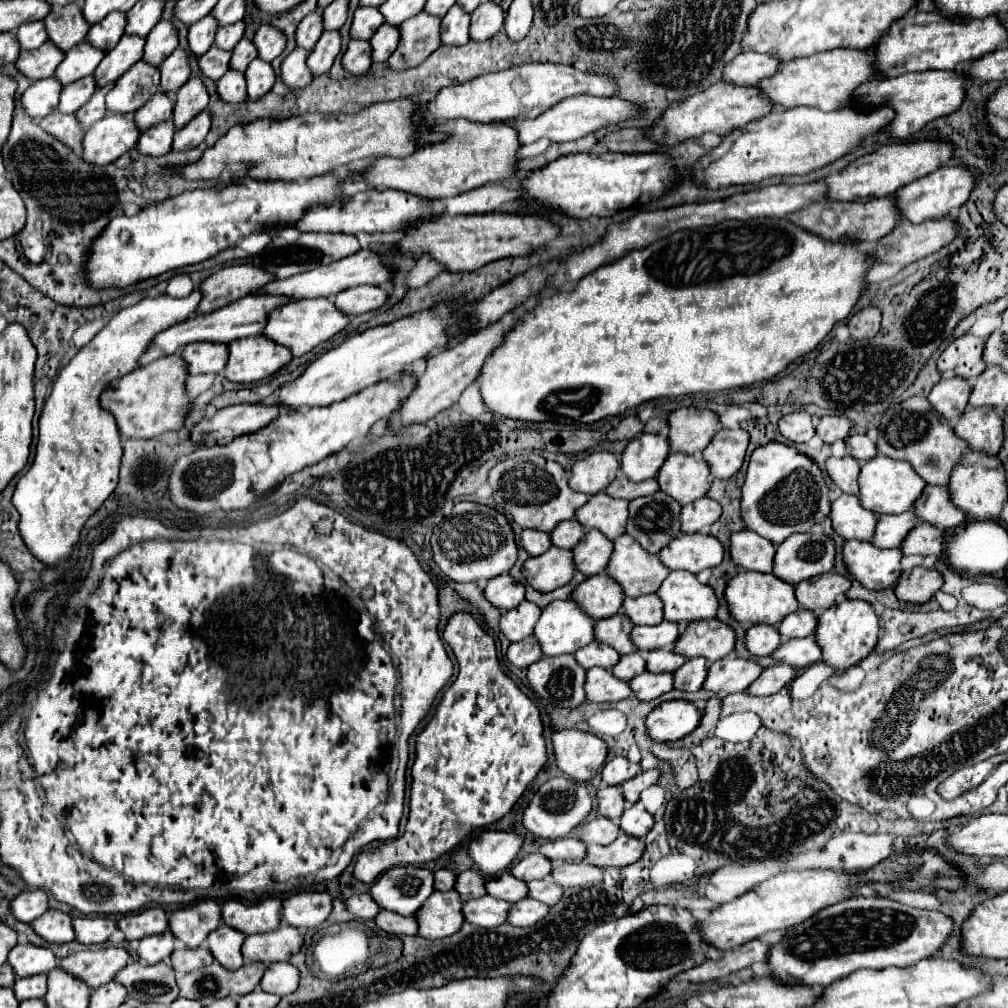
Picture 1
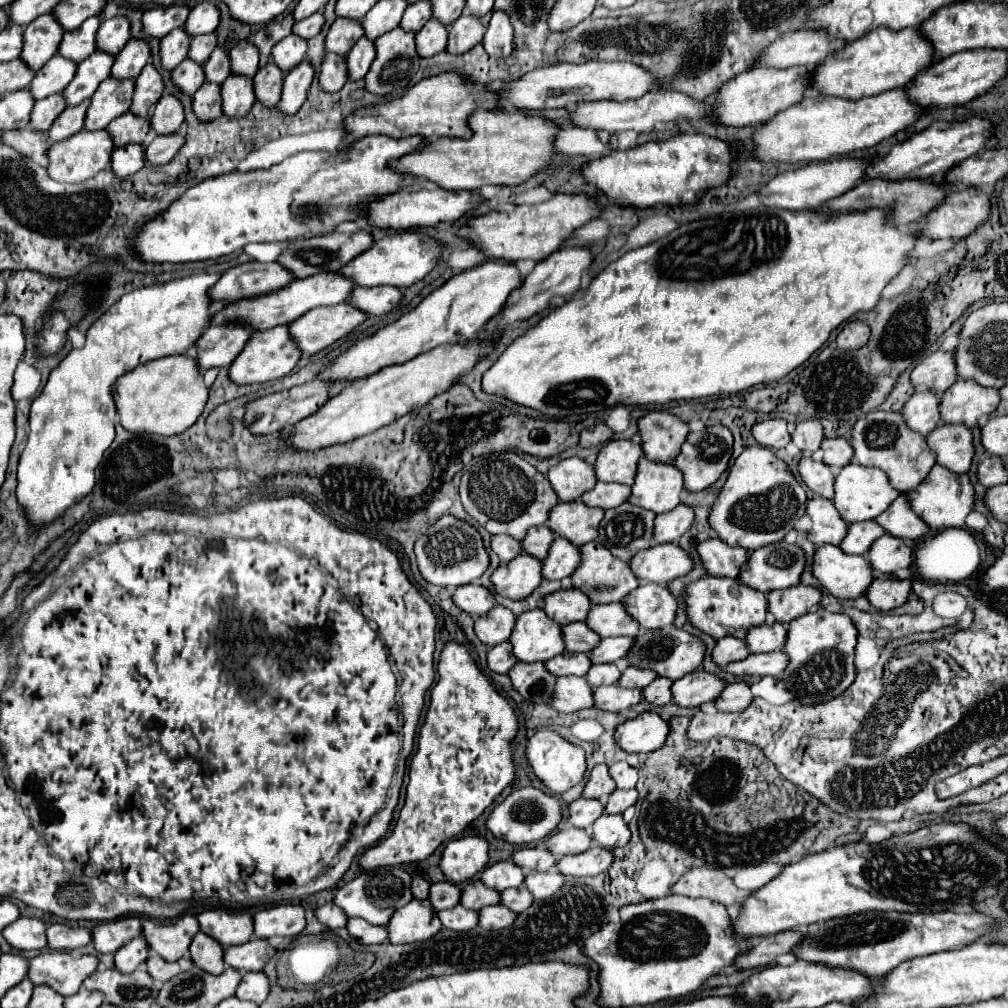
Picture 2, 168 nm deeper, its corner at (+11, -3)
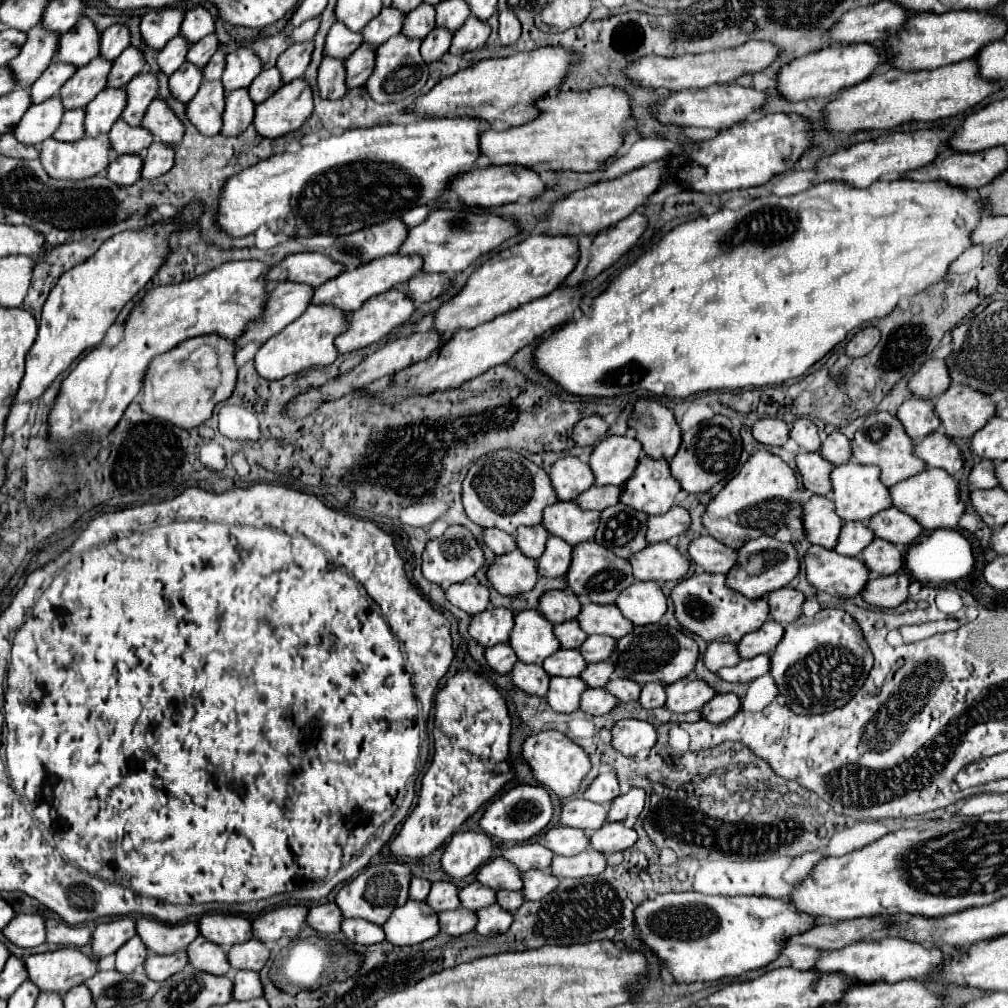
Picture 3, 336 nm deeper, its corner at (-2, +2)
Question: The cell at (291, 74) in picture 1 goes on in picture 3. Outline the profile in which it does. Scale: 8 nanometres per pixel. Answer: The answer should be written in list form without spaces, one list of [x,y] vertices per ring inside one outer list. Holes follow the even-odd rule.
[[[273,67],[273,69],[265,69],[261,71],[253,83],[249,85],[249,97],[251,101],[257,105],[257,103],[263,103],[265,99],[269,99],[277,89],[281,87],[281,75],[279,71]]]

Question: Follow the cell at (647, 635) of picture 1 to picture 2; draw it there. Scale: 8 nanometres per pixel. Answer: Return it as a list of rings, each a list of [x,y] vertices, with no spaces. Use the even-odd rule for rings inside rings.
[[[616,636],[616,638],[602,638],[600,644],[590,652],[592,664],[600,662],[616,662],[624,656],[628,656],[628,648],[632,648],[632,636]]]

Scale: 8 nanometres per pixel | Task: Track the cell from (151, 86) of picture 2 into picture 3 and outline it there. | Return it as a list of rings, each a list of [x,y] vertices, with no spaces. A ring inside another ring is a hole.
[[[151,73],[135,75],[125,85],[125,93],[127,93],[127,105],[121,113],[121,119],[125,119],[125,123],[129,123],[129,125],[139,125],[147,107],[149,107],[149,103],[157,95],[155,75],[151,75]]]

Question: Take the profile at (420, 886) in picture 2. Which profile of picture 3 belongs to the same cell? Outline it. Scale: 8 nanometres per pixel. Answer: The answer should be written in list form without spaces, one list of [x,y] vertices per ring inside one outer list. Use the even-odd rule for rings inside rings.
[[[421,877],[411,879],[411,883],[409,883],[409,899],[425,901],[429,891],[431,891],[431,883],[427,879],[421,879]]]

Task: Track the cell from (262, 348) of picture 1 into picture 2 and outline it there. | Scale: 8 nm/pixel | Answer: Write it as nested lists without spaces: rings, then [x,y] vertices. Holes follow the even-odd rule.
[[[276,326],[272,330],[254,332],[248,338],[248,344],[240,352],[240,356],[236,356],[236,360],[230,364],[228,376],[236,384],[262,384],[262,382],[272,382],[272,380],[278,380],[278,378],[290,374],[290,370],[296,366],[298,358],[300,358],[300,350],[290,340],[288,326]]]

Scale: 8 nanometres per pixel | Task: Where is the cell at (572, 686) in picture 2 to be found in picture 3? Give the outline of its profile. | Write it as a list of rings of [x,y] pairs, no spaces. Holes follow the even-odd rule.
[[[551,677],[547,703],[557,713],[573,713],[579,709],[579,697],[587,685],[577,677]]]

